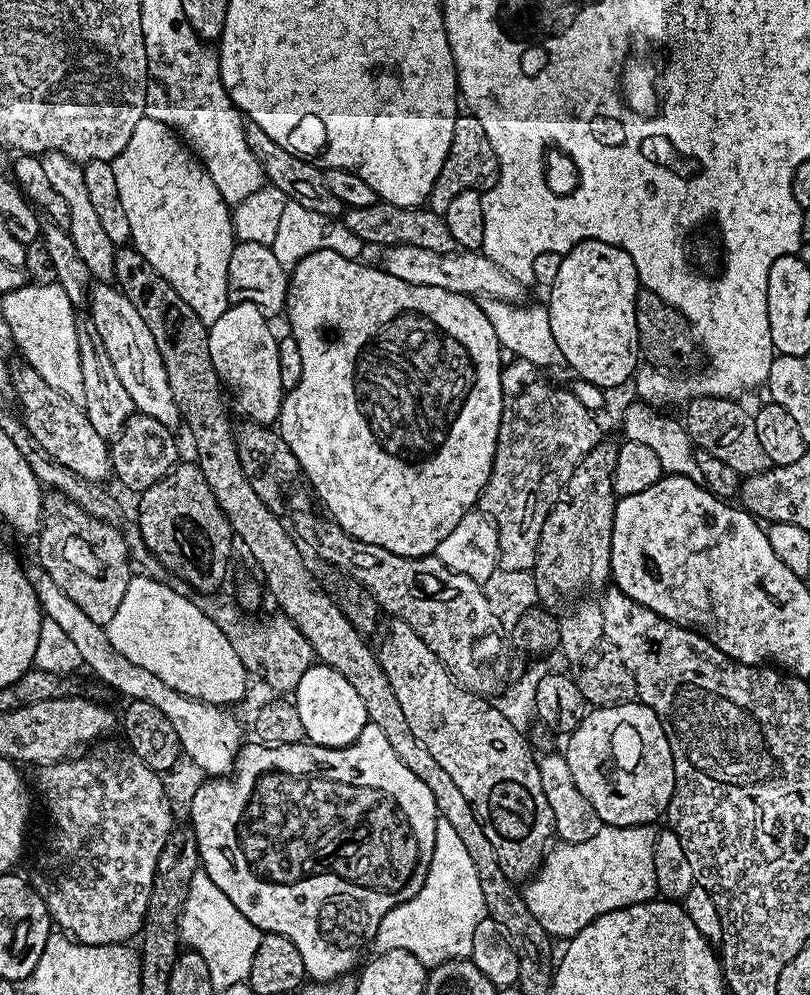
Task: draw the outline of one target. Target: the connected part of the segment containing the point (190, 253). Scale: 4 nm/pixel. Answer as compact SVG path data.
M144 116L134 126L134 134L130 134L130 142L126 142L126 150L111 161L114 178L118 181L118 198L122 198L122 210L126 210L126 219L130 221L131 247L137 248L178 290L182 302L198 314L203 324L213 324L222 318L229 306L228 271L230 270L230 254L236 249L239 241L257 241L259 245L271 247L274 258L282 262L286 270L291 270L302 258L314 254L318 250L334 250L334 254L342 254L347 260L361 256L365 263L377 263L381 257L381 249L376 244L365 244L358 234L350 234L343 219L323 216L314 210L306 210L306 206L298 206L298 202L288 201L282 190L266 184L263 188L233 207L232 218L230 206L218 194L218 186L214 186L214 178L204 169L204 165L192 155L187 144L172 129L162 122L154 122L154 118Z

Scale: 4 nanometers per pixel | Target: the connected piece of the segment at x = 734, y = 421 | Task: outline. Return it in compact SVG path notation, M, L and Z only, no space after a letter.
M698 396L687 401L688 408L682 415L682 423L687 428L689 438L697 449L712 454L721 462L726 462L740 478L765 472L773 467L766 450L758 443L756 417L735 399L726 396Z

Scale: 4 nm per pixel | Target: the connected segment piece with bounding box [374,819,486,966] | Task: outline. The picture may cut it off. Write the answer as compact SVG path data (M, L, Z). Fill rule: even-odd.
M437 819L434 854L430 862L430 870L426 874L426 882L422 890L414 894L414 898L394 906L394 910L390 910L386 918L382 918L374 948L377 953L386 950L406 950L426 966L435 966L447 960L463 960L471 957L474 930L485 916L484 899L482 890L478 886L478 874L474 871L474 862L470 862L470 854L466 854L466 846L462 846L462 838L458 838L454 826L450 826L450 822Z

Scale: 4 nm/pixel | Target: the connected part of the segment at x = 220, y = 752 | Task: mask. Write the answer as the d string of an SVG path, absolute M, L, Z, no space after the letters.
M39 566L27 569L28 578L32 582L32 589L40 600L41 613L47 619L58 622L58 626L74 642L74 647L80 655L80 663L85 669L89 668L102 683L116 692L121 692L128 700L145 700L150 706L158 706L166 718L170 718L170 726L174 726L174 734L178 734L180 746L185 757L189 756L202 771L208 772L209 777L224 778L233 771L237 755L242 747L240 740L240 724L231 716L231 711L225 710L219 704L203 704L201 700L192 700L178 690L166 686L162 678L154 678L150 670L142 670L142 666L134 666L130 658L118 654L114 650L114 642L110 642L108 629L98 622L90 622L70 598Z

